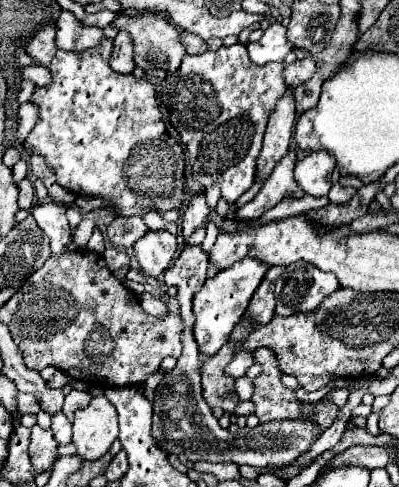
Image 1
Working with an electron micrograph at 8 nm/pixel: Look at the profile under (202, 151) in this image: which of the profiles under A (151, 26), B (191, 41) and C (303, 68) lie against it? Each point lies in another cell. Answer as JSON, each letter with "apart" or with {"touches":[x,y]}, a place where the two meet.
{"A":{"touches":[177,68]},"B":{"touches":[196,53]},"C":{"touches":[283,76]}}

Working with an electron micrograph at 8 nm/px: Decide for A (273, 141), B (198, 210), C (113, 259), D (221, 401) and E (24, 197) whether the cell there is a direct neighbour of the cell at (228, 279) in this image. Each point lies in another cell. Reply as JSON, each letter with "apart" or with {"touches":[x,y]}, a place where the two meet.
{"A":"apart","B":"apart","C":"apart","D":{"touches":[224,343]},"E":"apart"}

